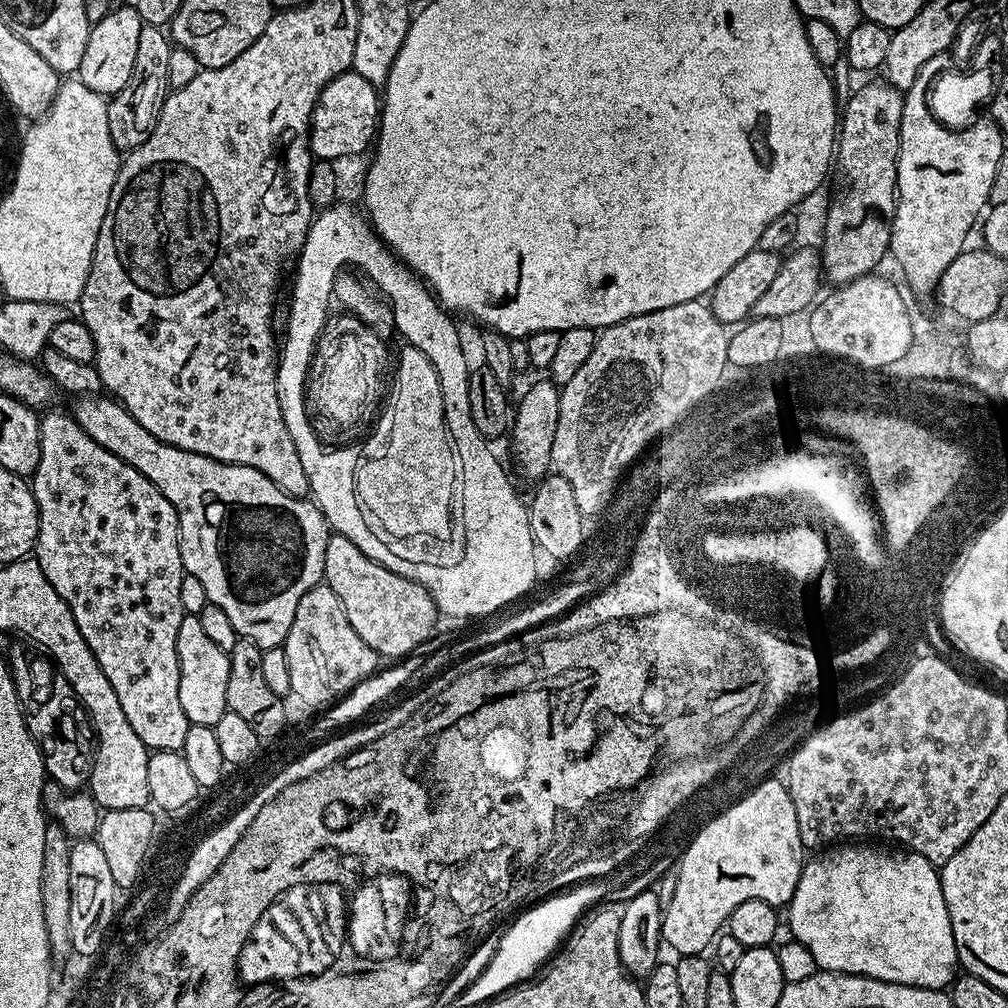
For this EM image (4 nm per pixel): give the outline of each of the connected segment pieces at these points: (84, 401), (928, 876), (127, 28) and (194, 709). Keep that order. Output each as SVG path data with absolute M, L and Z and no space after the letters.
M107 394L81 395L75 402L74 417L78 426L98 446L134 466L134 470L141 472L174 506L180 523L180 553L185 573L200 583L201 590L208 595L207 603L218 606L222 614L230 618L230 626L234 626L237 637L254 642L262 650L281 647L294 622L298 602L302 602L302 594L324 579L330 529L315 503L286 494L274 486L262 470L218 462L197 452L163 444L136 421L119 400Z
M844 842L839 846L829 847L805 863L802 874L798 878L798 886L794 890L792 900L786 906L786 928L792 931L792 936L812 955L817 969L826 972L841 972L842 974L862 974L866 978L878 978L887 984L902 986L918 986L919 988L947 989L958 975L958 957L954 930L950 926L950 914L946 906L946 898L942 894L940 873L937 865L931 864L922 854L911 850L896 850L887 852L884 848L871 848L868 842Z
M131 3L113 7L97 24L91 25L88 30L86 50L82 53L82 62L78 78L94 94L111 98L130 82L130 74L134 74L134 58L138 54L138 34L142 34L144 21L141 20L138 10Z
M185 614L182 618L182 626L178 626L178 702L182 702L182 710L186 714L189 724L201 724L202 726L214 726L218 718L228 711L226 702L226 682L230 682L230 662L228 654L218 650L214 641L202 630L202 622L199 615Z

